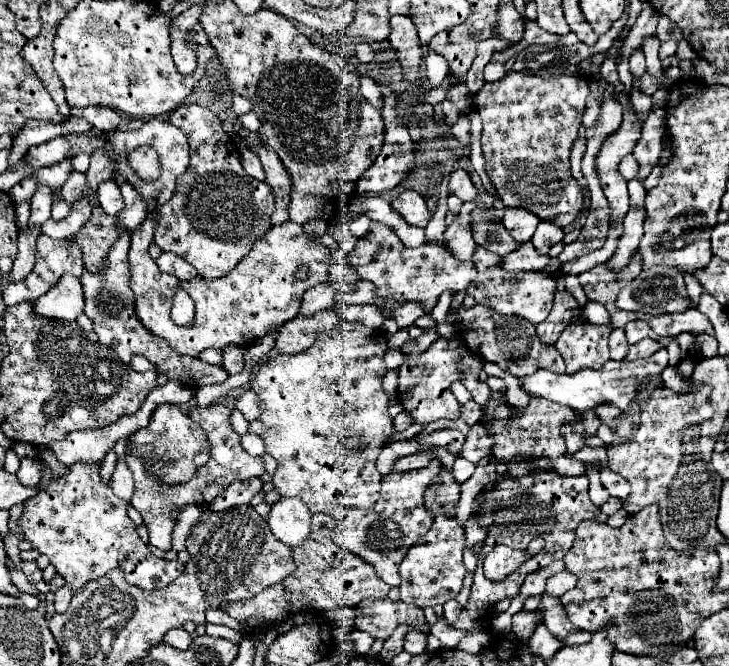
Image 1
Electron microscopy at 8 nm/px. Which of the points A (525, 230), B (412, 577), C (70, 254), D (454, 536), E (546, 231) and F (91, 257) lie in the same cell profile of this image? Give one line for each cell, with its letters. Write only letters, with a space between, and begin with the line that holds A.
A
B D
C
E
F

